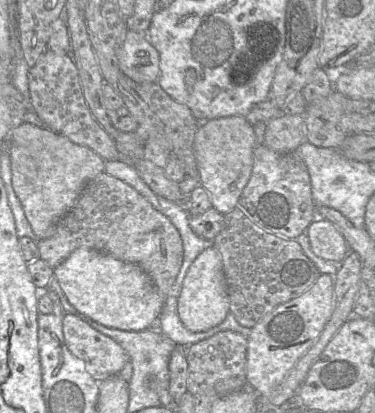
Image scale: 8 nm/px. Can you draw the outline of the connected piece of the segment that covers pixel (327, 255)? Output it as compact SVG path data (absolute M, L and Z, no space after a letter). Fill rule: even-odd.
M316 216L306 232L311 249L322 259L342 262L349 253L345 237L329 220Z

